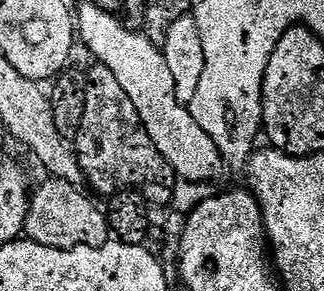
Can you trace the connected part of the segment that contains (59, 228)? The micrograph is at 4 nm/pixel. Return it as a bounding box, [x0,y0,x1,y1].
[27,177,109,248]

